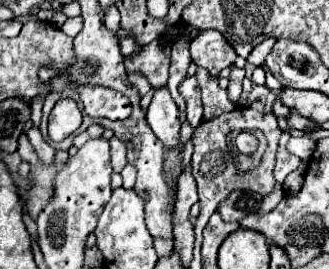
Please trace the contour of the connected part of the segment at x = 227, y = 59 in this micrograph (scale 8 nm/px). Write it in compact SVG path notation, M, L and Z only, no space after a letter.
M200 31L190 43L192 61L212 75L218 75L224 67L230 67L236 59L236 51L228 47L228 41L216 31Z

